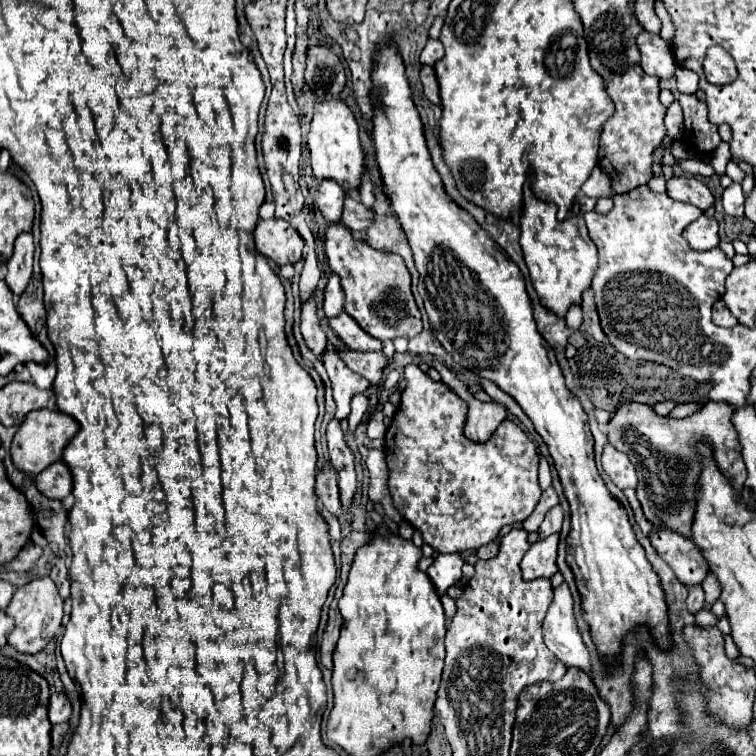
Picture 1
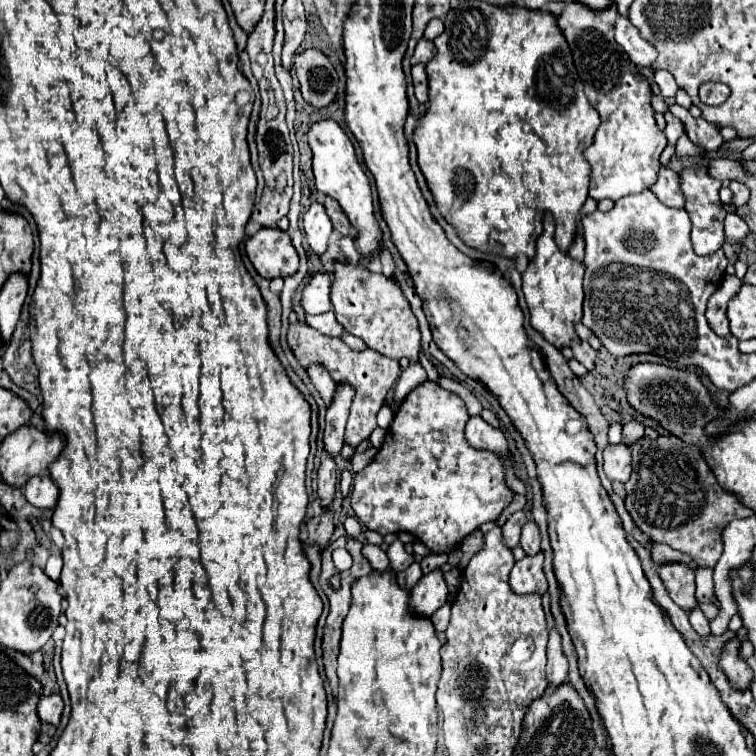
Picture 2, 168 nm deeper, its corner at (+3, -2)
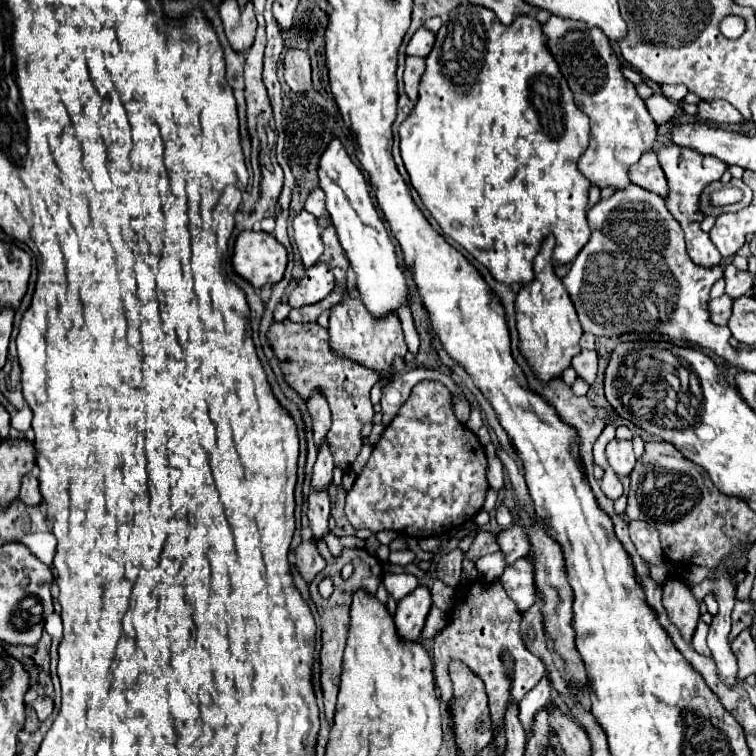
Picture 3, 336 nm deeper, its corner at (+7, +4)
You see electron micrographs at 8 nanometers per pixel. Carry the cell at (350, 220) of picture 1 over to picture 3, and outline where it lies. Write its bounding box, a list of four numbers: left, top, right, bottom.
[306,188,330,228]

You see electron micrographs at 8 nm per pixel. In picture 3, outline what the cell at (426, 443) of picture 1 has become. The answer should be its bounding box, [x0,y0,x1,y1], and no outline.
[346,380,488,538]

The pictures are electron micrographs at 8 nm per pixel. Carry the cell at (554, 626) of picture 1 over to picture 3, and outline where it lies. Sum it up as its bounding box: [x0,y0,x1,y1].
[518,676,552,738]

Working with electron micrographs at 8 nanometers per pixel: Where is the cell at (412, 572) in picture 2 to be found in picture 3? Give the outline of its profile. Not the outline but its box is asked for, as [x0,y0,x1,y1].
[382,574,418,600]

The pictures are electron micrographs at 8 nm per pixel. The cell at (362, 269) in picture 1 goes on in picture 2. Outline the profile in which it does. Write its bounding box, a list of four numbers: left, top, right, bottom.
[332,262,420,362]

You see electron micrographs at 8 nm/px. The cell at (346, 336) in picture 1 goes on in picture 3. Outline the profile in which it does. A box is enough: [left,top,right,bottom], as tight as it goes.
[288,290,342,323]

